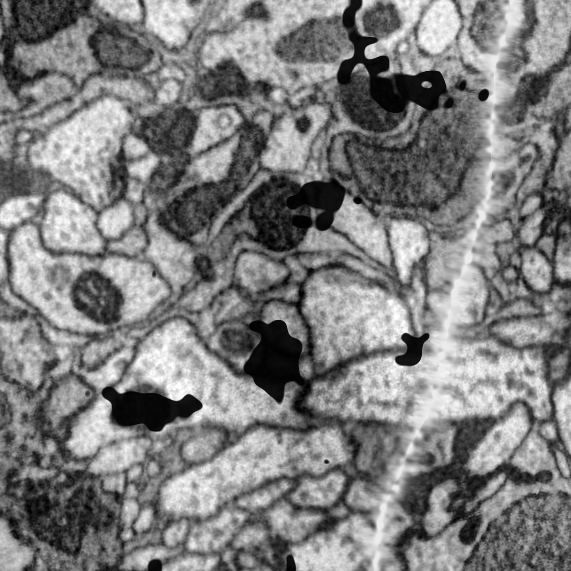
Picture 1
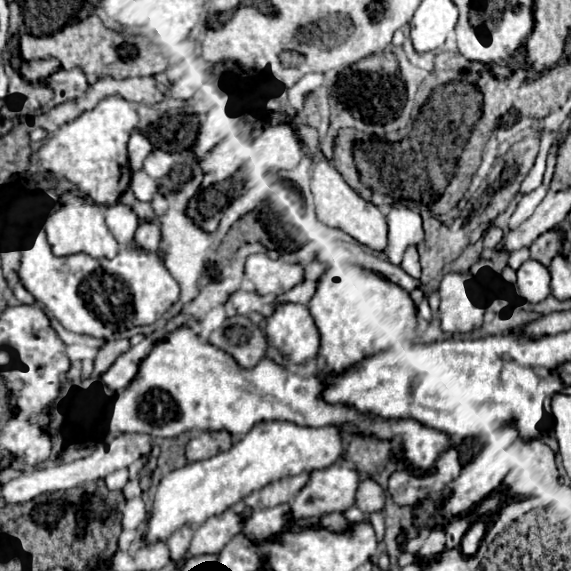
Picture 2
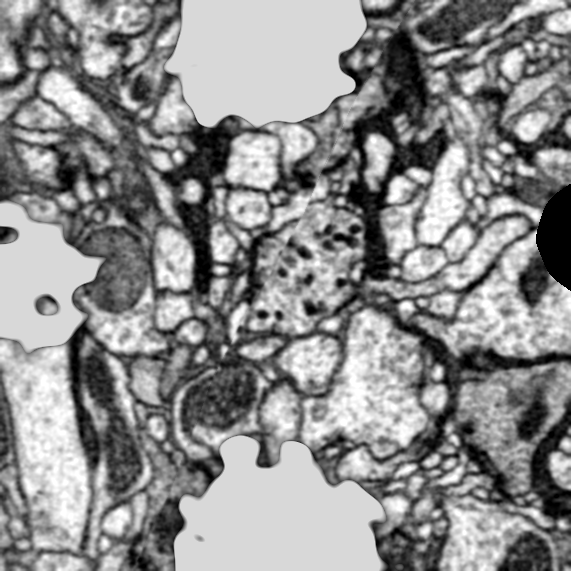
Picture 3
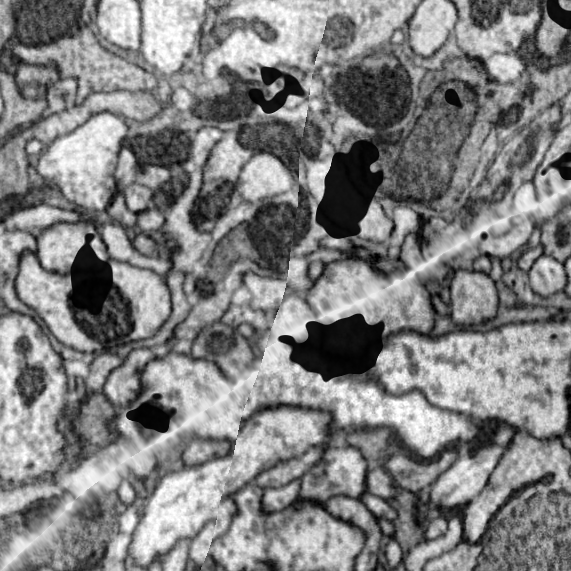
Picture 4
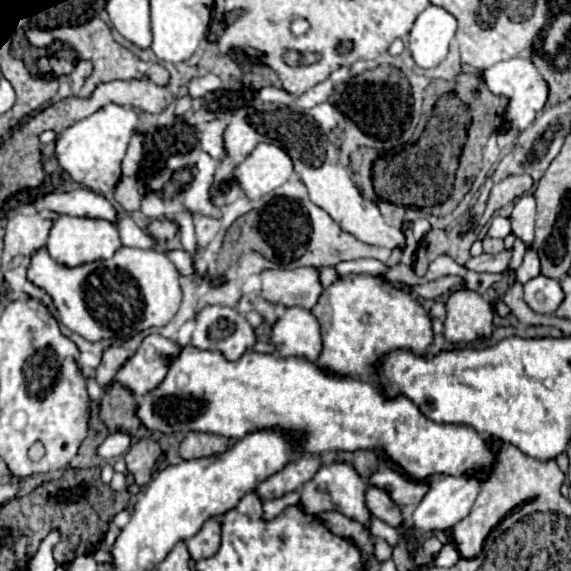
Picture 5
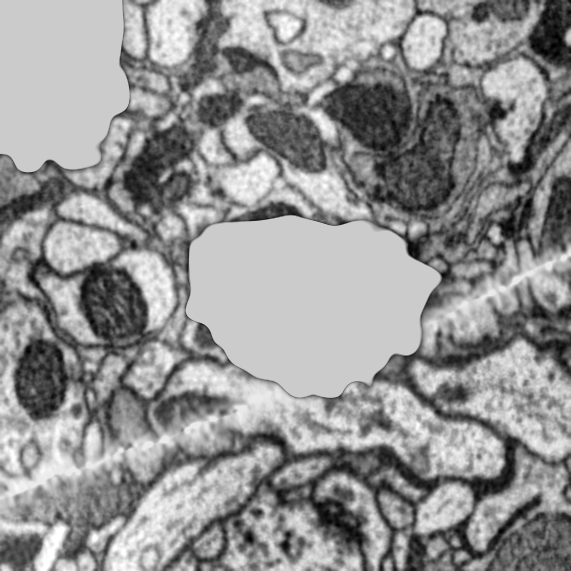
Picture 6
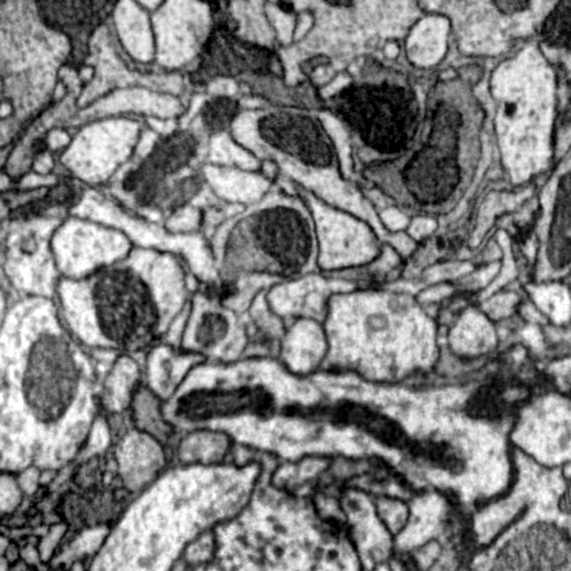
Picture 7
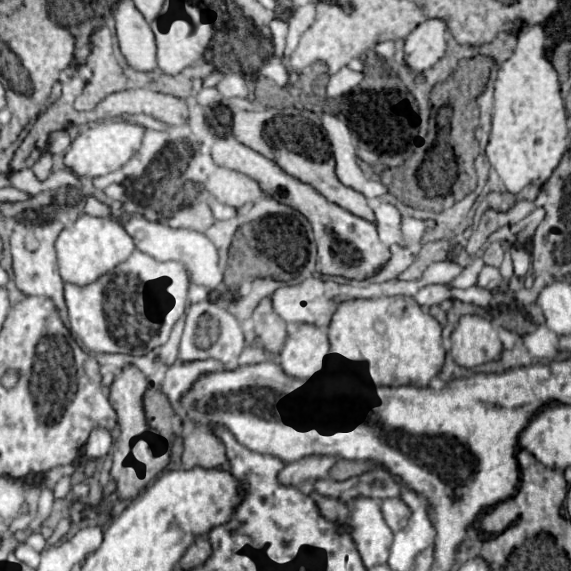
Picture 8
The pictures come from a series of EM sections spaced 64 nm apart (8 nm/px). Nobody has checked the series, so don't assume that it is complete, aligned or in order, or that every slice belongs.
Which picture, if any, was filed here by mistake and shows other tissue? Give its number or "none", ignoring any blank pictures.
3

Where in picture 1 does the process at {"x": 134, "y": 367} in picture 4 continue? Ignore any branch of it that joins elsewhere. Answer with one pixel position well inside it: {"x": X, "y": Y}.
{"x": 110, "y": 372}

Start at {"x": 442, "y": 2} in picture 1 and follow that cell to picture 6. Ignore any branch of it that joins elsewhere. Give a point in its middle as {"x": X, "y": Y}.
{"x": 422, "y": 44}

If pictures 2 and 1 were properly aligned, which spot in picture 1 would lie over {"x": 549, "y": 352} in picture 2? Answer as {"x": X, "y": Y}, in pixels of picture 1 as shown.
{"x": 554, "y": 349}

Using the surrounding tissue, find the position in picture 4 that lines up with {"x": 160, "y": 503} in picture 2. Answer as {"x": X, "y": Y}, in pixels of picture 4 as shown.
{"x": 158, "y": 507}

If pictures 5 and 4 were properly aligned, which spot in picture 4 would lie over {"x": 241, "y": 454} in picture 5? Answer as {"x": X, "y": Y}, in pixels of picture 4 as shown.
{"x": 248, "y": 440}

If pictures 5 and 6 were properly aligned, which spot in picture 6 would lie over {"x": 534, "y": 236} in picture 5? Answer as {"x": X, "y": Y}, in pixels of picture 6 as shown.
{"x": 529, "y": 239}

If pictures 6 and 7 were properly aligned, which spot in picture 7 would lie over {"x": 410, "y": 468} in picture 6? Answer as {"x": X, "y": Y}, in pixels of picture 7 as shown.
{"x": 404, "y": 470}

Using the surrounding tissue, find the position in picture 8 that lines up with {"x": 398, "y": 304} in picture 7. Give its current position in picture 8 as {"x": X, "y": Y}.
{"x": 398, "y": 304}

